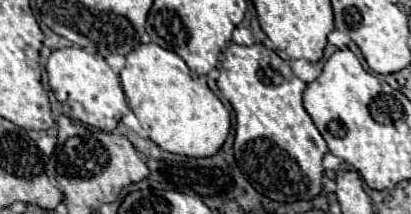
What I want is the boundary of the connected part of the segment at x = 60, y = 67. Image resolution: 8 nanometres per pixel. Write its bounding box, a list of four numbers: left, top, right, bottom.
[46,46,130,132]

